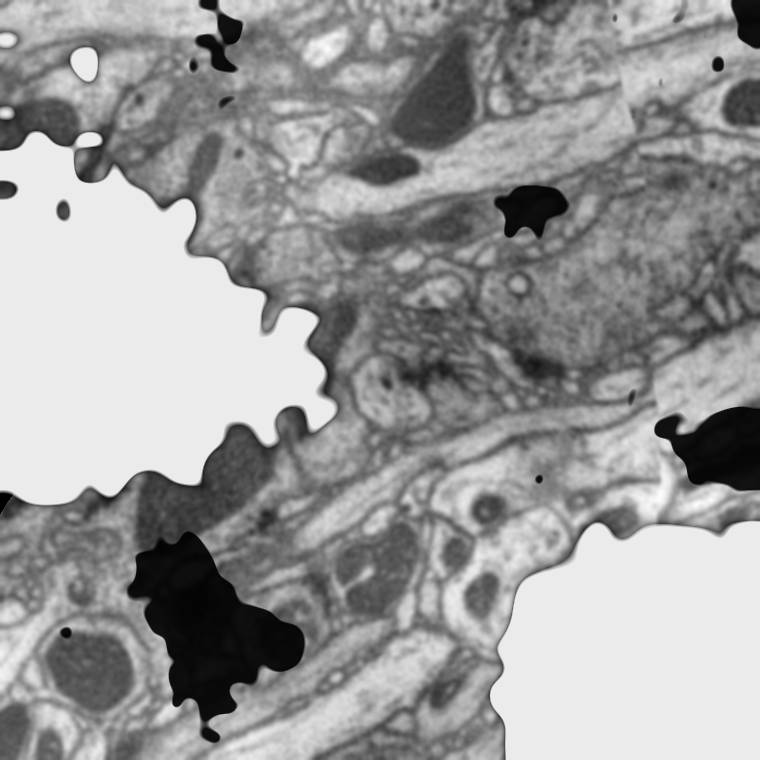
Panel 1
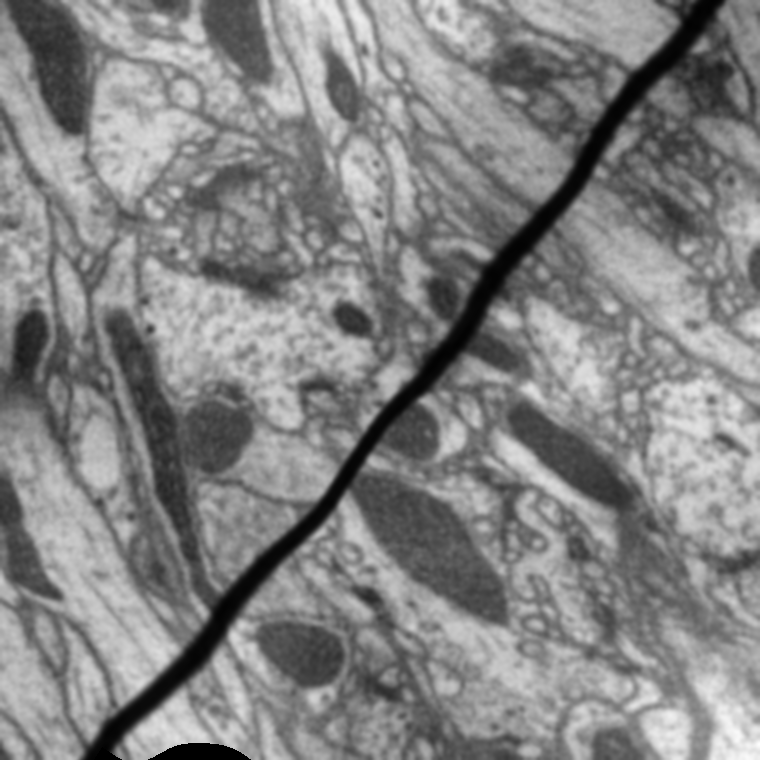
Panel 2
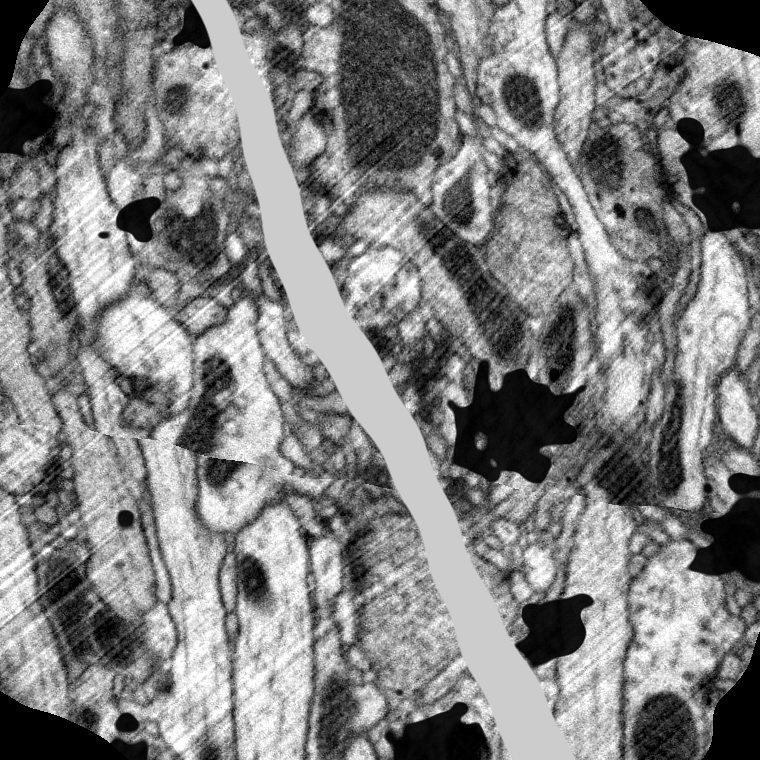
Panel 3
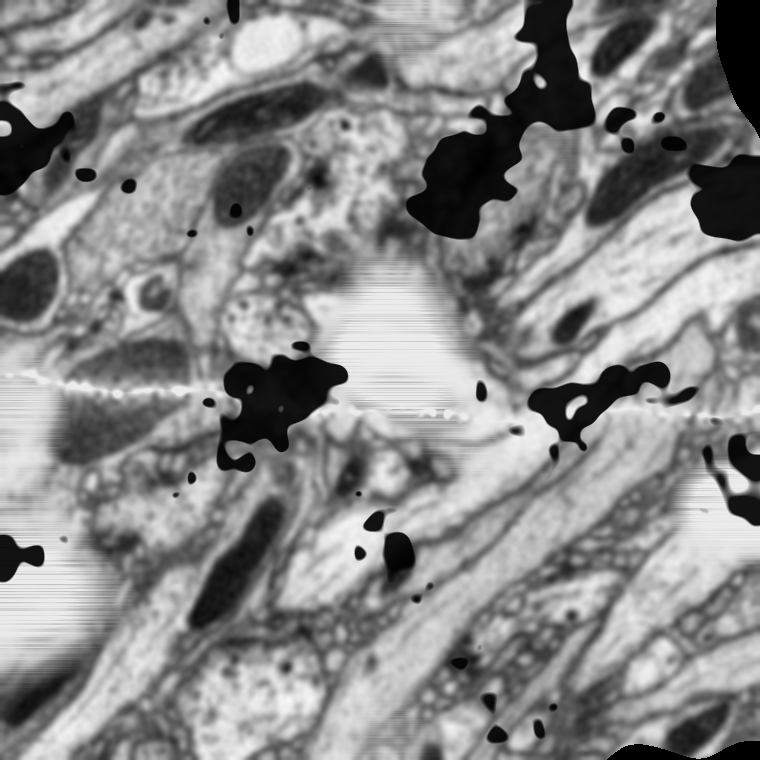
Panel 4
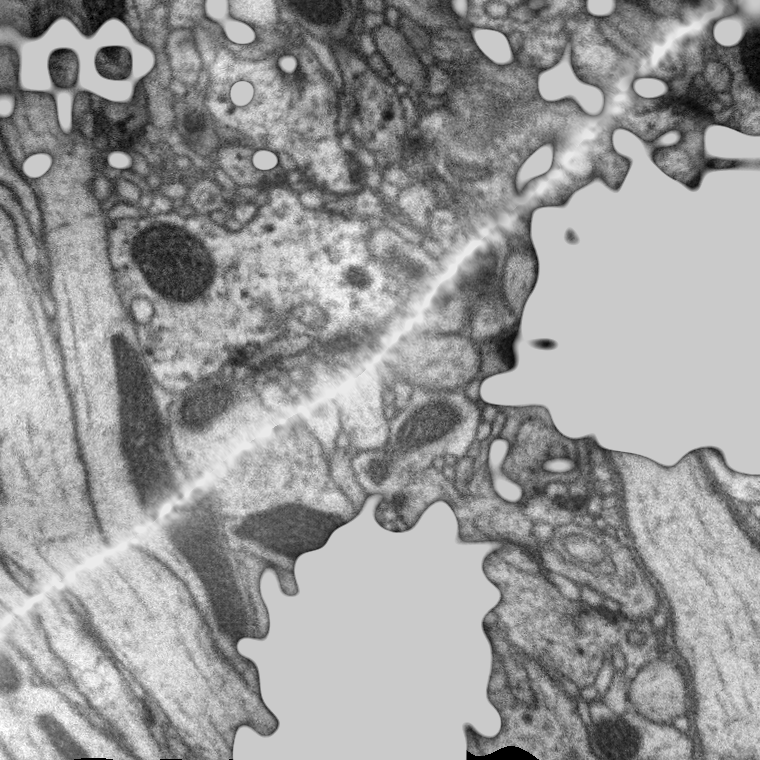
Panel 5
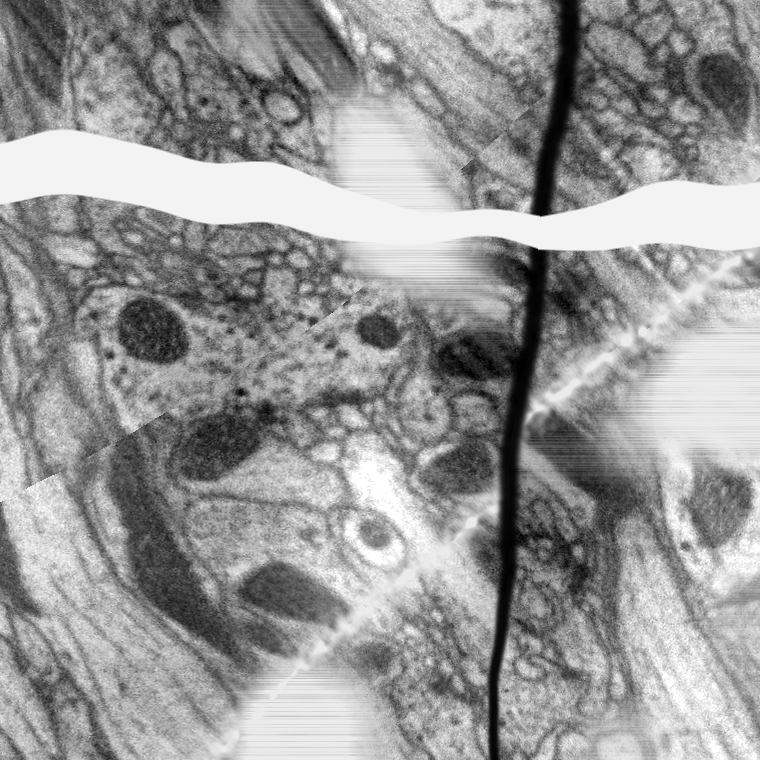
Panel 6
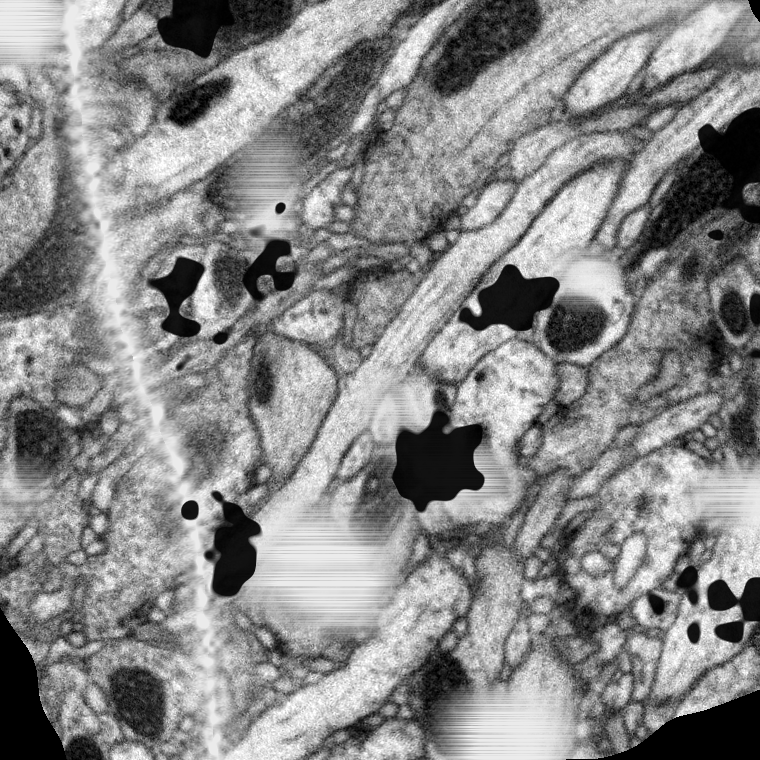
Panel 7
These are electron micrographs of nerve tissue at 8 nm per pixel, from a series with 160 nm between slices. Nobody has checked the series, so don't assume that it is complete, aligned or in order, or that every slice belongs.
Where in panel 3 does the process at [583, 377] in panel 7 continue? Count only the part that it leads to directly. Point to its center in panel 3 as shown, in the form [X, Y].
[140, 413]

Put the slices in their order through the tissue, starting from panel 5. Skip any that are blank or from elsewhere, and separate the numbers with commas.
5, 6, 2, 4, 3, 1, 7

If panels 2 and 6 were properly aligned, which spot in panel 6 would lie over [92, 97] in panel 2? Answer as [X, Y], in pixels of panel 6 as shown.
[71, 68]

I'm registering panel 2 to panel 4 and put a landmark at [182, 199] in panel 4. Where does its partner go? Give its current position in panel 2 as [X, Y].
[240, 513]

